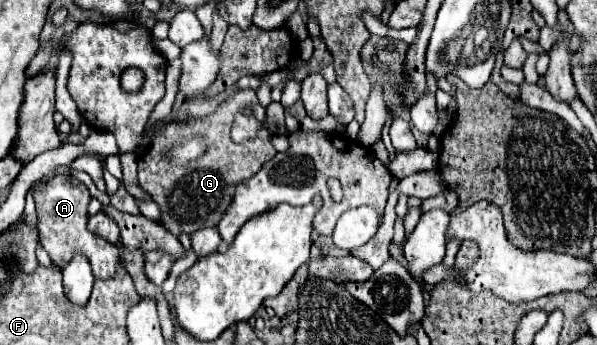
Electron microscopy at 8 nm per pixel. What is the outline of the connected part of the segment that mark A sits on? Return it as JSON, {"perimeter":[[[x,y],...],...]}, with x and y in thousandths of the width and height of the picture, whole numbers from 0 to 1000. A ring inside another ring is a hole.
{"perimeter":[[[95,504],[84,510],[74,536],[60,536],[55,568],[60,586],[60,614],[64,614],[67,707],[84,736],[87,759],[97,777],[107,777],[127,736],[137,736],[151,754],[151,771],[161,806],[188,806],[198,777],[201,730],[191,707],[184,707],[181,696],[171,696],[164,678],[144,661],[147,586],[151,586],[147,545],[121,510]]]}

